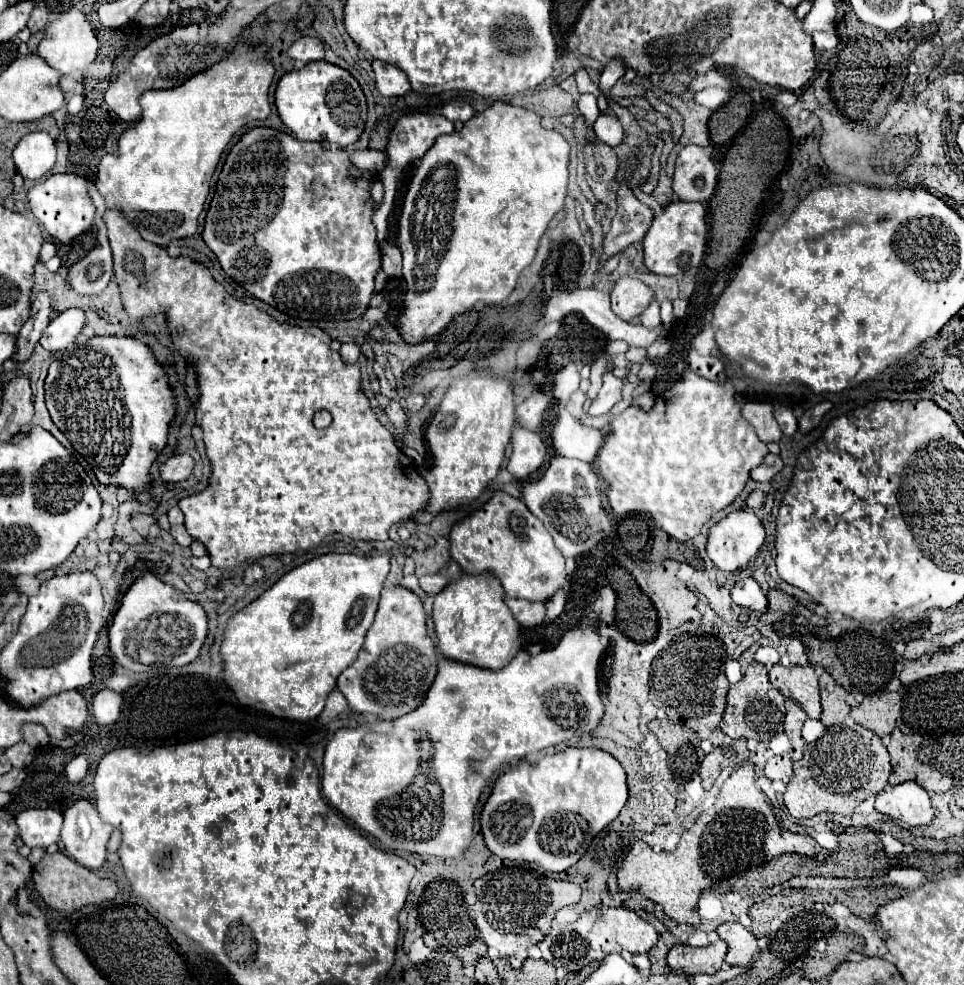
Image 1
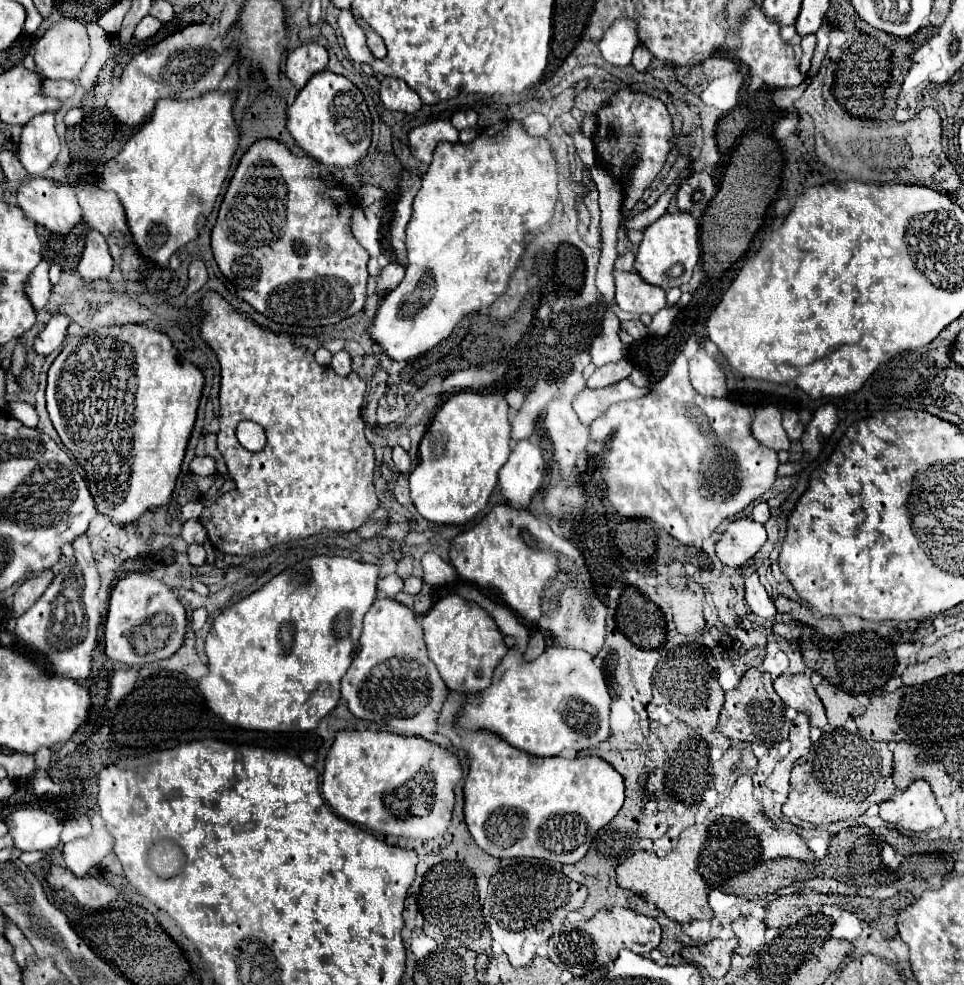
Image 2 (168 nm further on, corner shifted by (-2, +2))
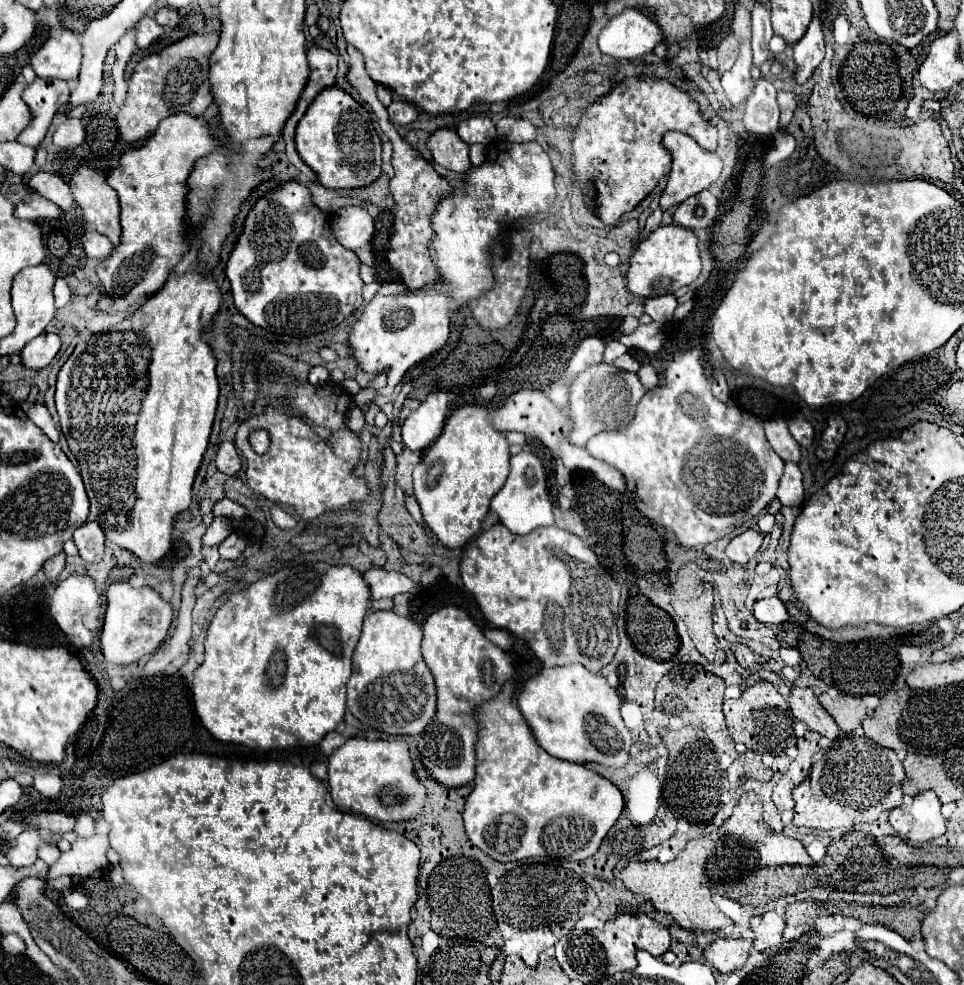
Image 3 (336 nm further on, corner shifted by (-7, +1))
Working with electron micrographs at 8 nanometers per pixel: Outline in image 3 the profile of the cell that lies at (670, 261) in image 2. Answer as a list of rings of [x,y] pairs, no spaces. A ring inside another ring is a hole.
[[[660,225],[638,245],[630,257],[630,269],[626,273],[628,291],[640,299],[676,293],[680,287],[694,283],[700,275],[700,269],[700,249],[694,231],[680,225]]]

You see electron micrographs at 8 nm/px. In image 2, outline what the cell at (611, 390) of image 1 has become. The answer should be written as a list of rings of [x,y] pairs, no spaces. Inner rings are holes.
[[[625,378],[616,384],[605,386],[605,388],[581,390],[573,400],[573,408],[575,408],[581,424],[589,426],[595,418],[599,418],[607,410],[609,404],[625,400],[625,398],[639,398],[648,392],[648,388],[633,386],[631,380]]]

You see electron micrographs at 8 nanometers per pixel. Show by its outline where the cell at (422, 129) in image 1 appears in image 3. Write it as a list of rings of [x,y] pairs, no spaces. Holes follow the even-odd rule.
[[[438,129],[426,141],[432,159],[454,173],[464,173],[470,169],[468,145],[458,137],[454,129]]]

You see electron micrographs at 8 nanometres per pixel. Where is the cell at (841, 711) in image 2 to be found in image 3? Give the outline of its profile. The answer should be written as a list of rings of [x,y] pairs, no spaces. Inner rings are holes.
[[[820,693],[818,699],[828,709],[828,713],[834,717],[836,725],[846,733],[854,731],[862,723],[862,719],[868,715],[866,705],[858,697],[840,695],[838,699],[832,699],[828,693]]]

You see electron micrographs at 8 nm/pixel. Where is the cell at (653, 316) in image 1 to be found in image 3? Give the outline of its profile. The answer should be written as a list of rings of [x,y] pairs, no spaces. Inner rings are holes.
[[[660,323],[640,325],[636,331],[630,335],[622,335],[618,341],[626,347],[642,349],[646,353],[657,353],[662,347],[662,341],[665,341],[665,334],[660,327]]]

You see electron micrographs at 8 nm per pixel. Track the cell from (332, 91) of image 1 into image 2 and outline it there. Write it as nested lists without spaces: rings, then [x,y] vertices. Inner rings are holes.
[[[333,72],[315,74],[297,94],[287,110],[287,130],[307,156],[323,164],[329,172],[357,166],[371,146],[371,114],[363,94],[345,76]]]

